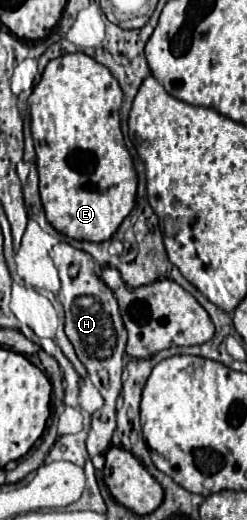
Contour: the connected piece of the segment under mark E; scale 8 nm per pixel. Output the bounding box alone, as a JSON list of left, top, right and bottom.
[28,52,136,242]

